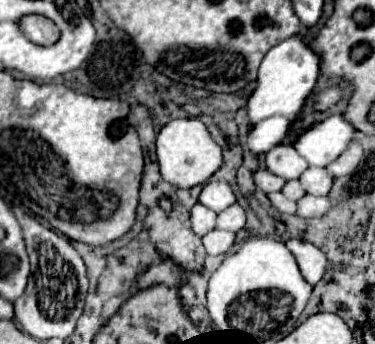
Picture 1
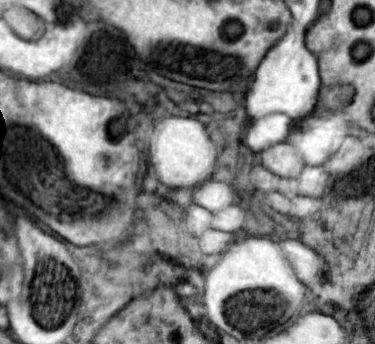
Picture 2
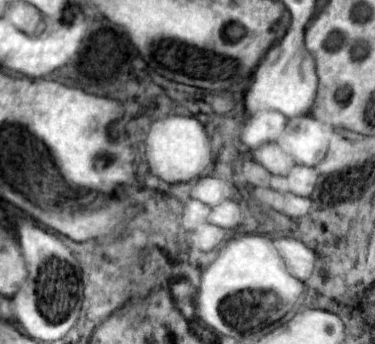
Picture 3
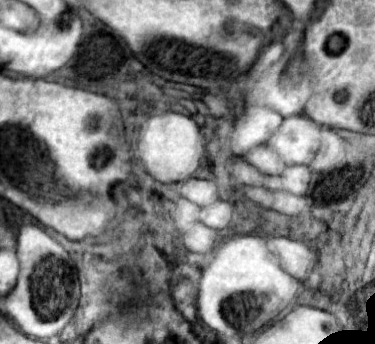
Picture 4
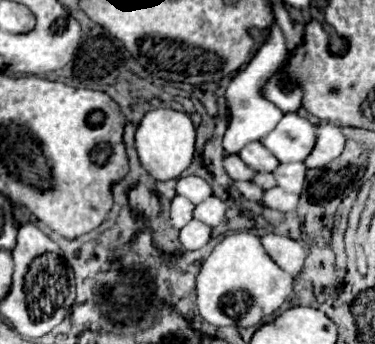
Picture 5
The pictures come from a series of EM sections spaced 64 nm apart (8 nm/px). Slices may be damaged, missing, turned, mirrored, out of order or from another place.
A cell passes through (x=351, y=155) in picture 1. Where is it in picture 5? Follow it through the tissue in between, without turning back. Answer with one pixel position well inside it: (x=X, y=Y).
(x=331, y=142)

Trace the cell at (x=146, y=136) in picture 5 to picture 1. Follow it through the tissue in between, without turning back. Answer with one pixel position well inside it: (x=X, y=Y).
(x=188, y=156)

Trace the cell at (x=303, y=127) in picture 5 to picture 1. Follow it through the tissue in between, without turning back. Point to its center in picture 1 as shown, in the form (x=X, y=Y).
(x=324, y=143)

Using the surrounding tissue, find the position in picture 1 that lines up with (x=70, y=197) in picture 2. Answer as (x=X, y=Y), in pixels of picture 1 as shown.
(x=68, y=195)

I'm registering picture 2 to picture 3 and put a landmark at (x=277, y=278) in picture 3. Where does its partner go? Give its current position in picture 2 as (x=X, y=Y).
(x=276, y=279)

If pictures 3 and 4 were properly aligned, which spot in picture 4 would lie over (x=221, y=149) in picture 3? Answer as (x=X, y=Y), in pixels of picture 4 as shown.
(x=219, y=152)

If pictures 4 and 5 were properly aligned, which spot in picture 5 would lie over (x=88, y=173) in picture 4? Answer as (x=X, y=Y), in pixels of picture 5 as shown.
(x=89, y=170)

